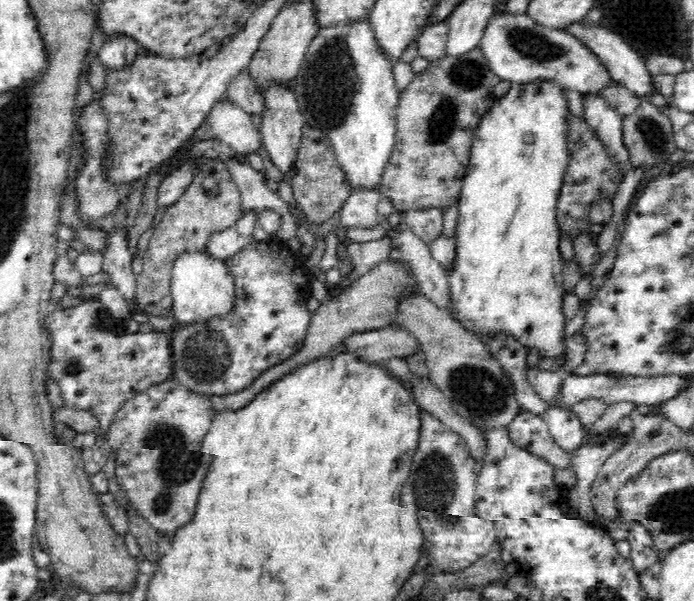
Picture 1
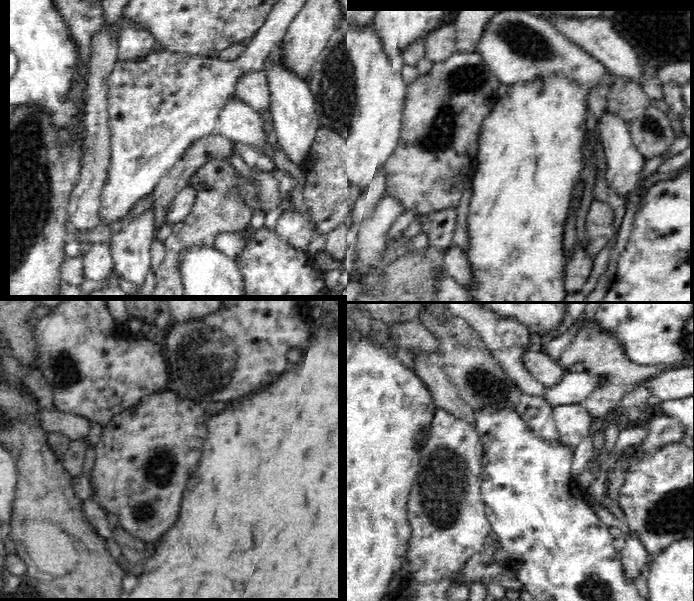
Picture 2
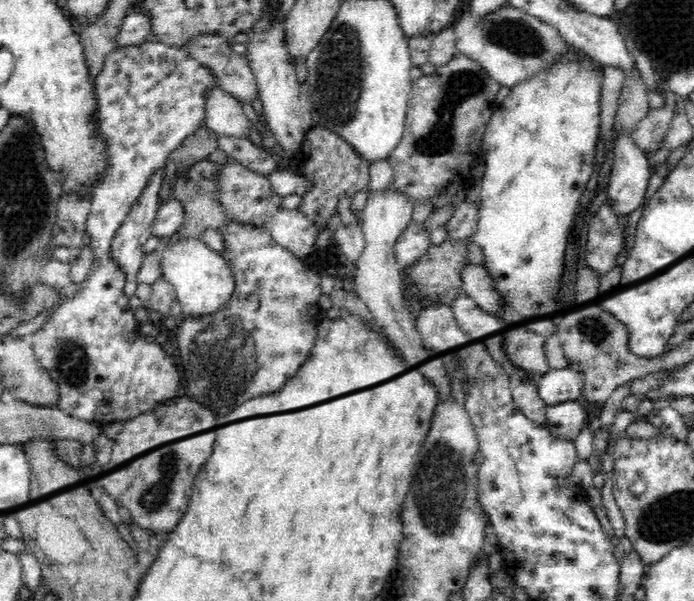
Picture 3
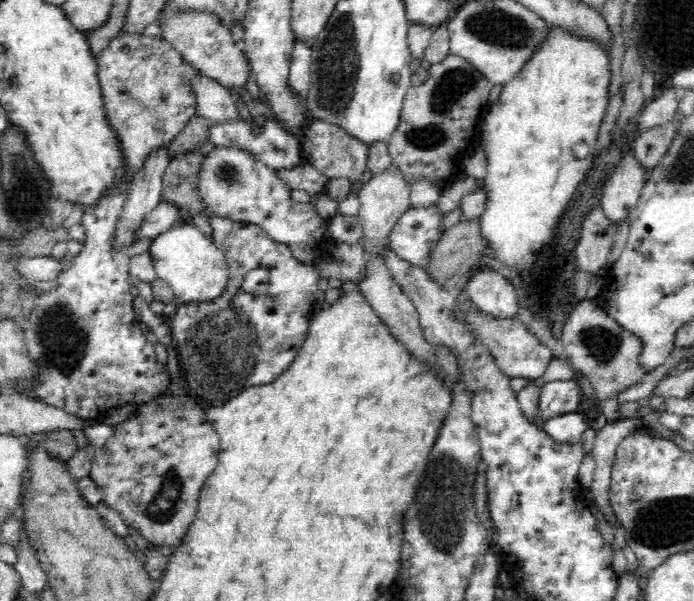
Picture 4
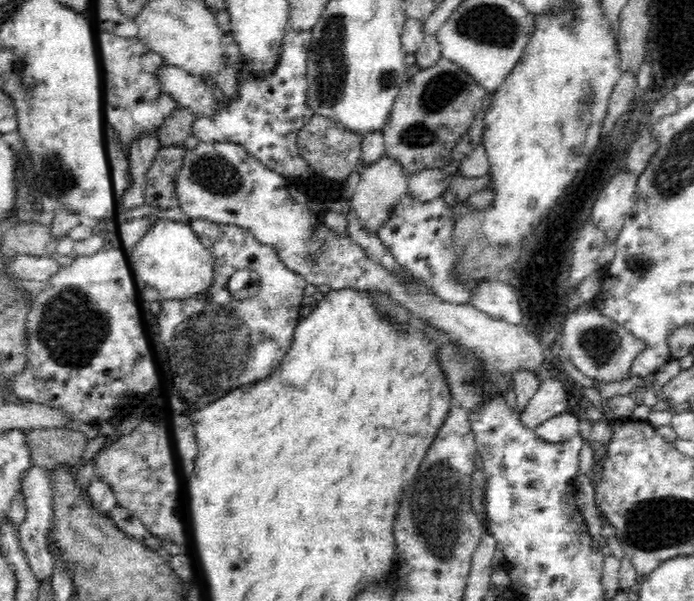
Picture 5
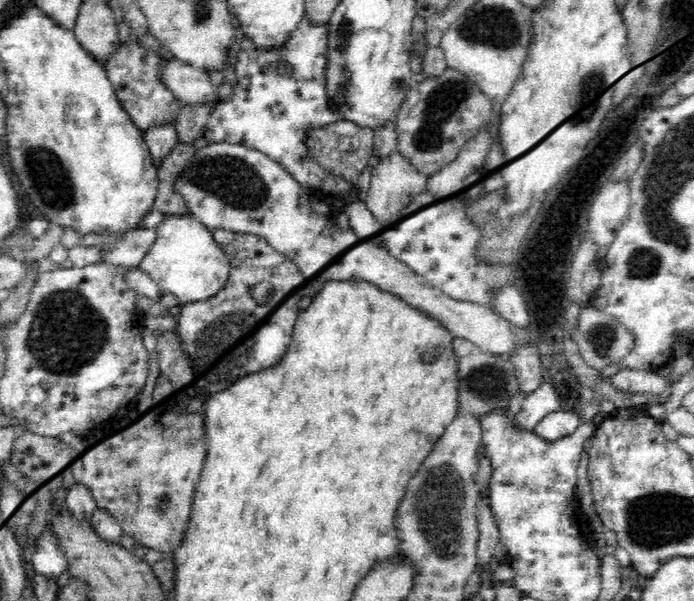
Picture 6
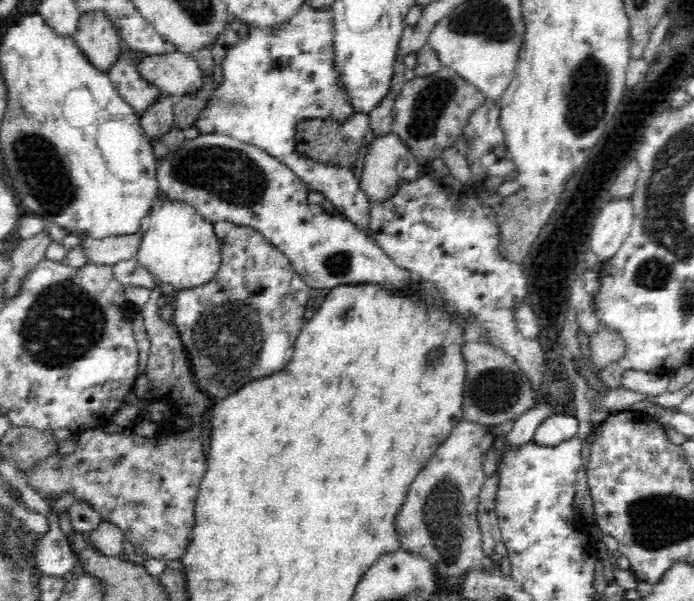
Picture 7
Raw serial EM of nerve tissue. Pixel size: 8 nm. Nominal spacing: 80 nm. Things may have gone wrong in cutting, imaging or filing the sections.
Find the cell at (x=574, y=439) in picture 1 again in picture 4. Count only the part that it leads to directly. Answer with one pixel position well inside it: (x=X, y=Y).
(x=569, y=428)

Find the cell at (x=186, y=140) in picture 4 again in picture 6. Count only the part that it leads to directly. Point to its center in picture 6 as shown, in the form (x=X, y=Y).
(x=191, y=124)

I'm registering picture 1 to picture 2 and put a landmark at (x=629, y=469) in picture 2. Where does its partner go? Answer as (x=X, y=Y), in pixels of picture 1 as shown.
(x=621, y=473)

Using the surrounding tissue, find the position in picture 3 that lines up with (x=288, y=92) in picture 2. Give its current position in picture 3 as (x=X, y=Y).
(x=282, y=92)

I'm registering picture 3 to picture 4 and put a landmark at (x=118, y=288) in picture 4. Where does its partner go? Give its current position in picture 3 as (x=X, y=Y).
(x=121, y=295)

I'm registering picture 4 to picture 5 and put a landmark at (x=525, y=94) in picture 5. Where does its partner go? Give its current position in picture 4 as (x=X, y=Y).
(x=528, y=94)

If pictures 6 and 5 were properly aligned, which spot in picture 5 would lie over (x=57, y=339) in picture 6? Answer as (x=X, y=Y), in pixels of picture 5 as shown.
(x=63, y=332)

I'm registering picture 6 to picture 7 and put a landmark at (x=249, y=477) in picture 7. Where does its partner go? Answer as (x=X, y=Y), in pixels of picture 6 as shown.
(x=245, y=471)

